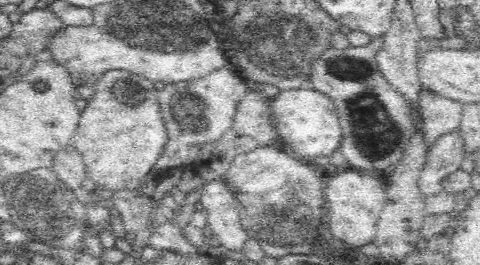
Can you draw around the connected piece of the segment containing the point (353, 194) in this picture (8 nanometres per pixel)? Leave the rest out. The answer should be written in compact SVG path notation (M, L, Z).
M340 172L326 184L324 196L328 202L328 216L324 222L328 222L328 229L347 246L362 247L375 238L378 220L388 202L385 179L381 174L372 174L376 178L360 172Z

